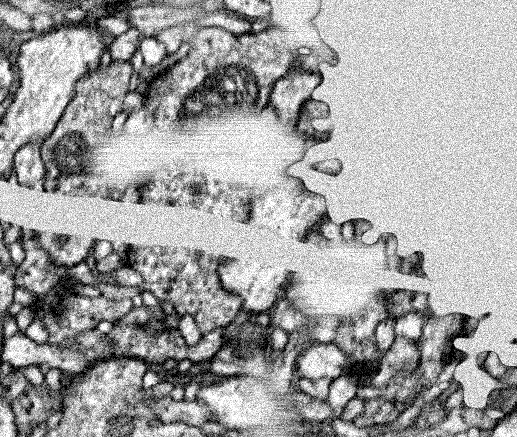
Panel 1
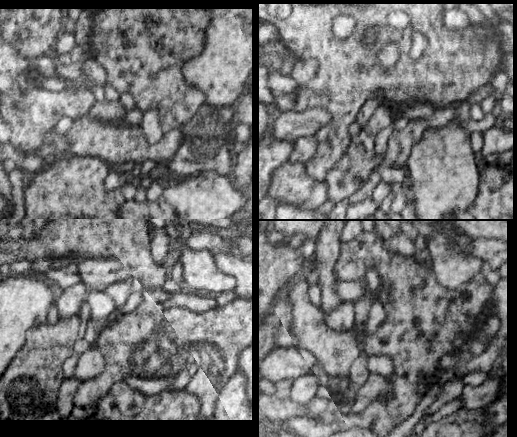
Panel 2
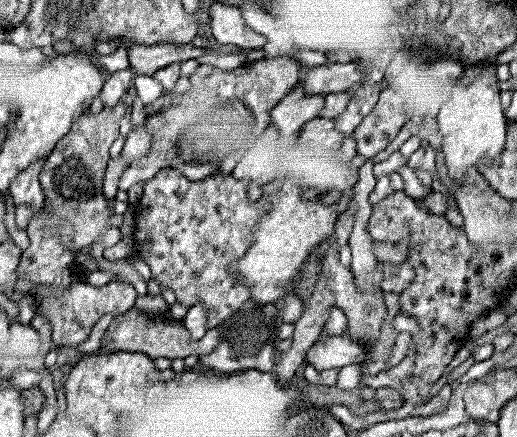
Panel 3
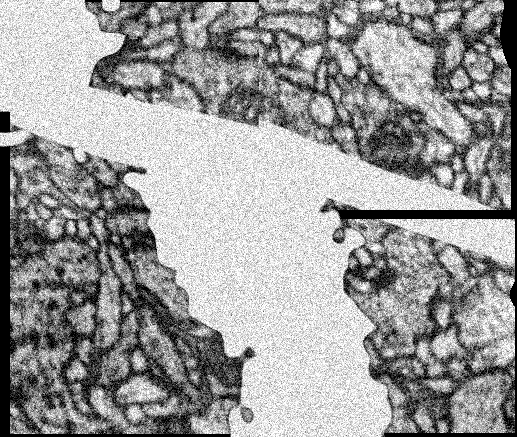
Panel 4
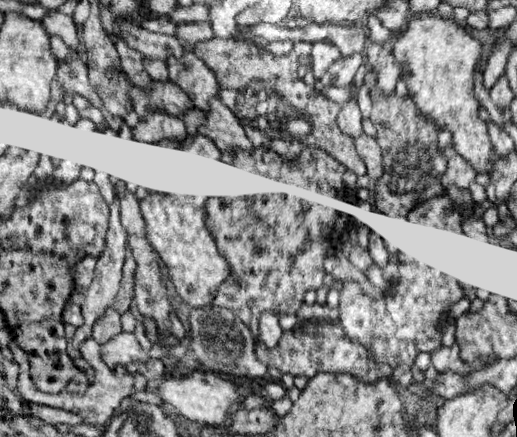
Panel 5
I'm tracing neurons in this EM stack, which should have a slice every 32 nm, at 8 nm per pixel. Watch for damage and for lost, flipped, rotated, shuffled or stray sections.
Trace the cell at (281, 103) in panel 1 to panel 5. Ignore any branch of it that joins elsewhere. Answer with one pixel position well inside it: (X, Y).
(199, 83)

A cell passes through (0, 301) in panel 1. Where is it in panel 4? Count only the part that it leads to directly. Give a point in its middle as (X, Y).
(453, 261)

